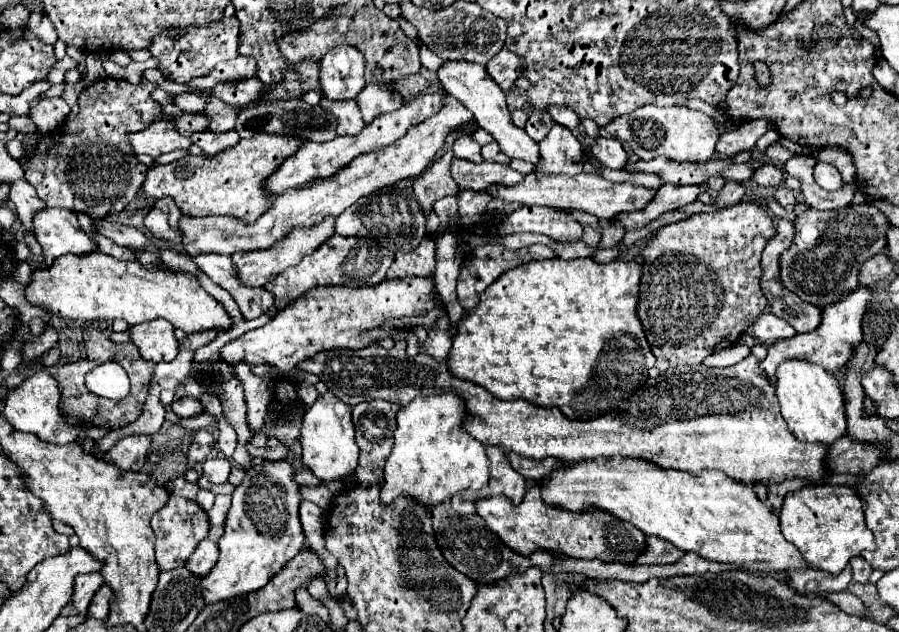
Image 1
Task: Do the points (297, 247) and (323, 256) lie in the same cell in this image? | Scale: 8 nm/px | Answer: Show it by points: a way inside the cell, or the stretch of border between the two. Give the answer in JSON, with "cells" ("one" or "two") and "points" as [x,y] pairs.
{"cells":"two","points":[[264,287],[267,282],[276,278],[281,272],[300,264],[307,254],[312,254],[323,242],[328,241],[334,235]]}

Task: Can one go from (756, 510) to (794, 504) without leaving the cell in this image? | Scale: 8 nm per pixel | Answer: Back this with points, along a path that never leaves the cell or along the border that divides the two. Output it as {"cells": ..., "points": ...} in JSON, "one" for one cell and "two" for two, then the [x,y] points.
{"cells":"two","points":[[778,513],[783,536],[787,539],[787,542],[791,542],[799,550],[802,557],[809,563],[810,568]]}

